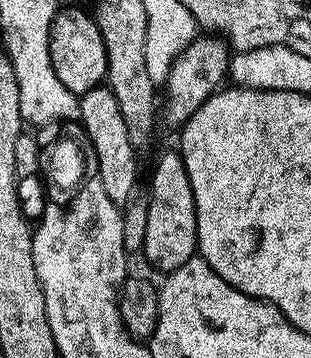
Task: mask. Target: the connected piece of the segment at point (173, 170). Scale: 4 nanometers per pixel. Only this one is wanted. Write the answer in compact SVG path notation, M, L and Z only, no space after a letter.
M177 151L166 152L159 158L150 184L150 192L154 197L149 197L148 200L148 234L144 234L141 255L146 256L147 262L152 267L159 268L162 274L169 274L191 260L198 246L198 223L192 182Z

